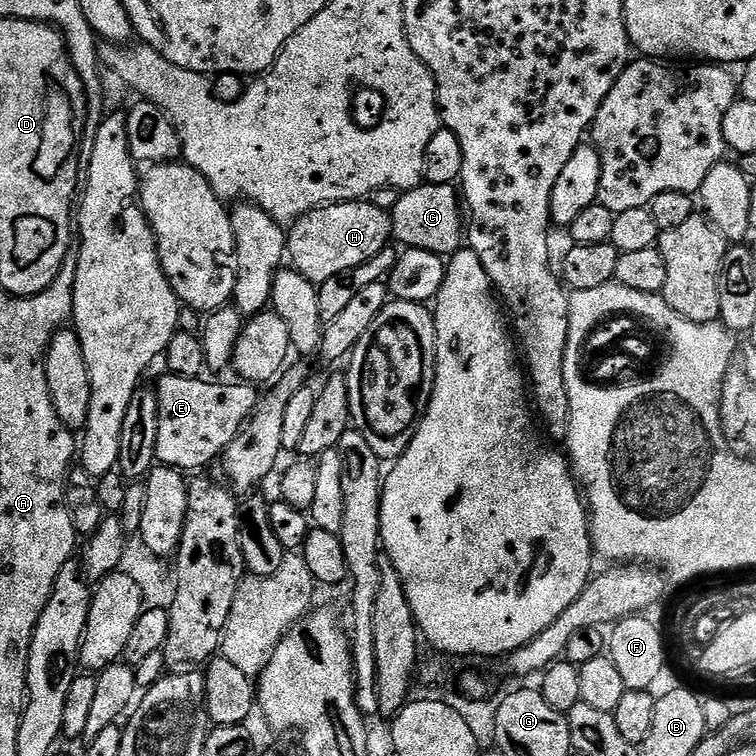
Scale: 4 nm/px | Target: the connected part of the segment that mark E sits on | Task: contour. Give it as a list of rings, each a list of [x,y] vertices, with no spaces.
[[[164,374],[160,381],[154,384],[158,398],[158,438],[156,439],[156,459],[161,465],[169,468],[189,470],[188,468],[204,468],[211,460],[219,461],[224,455],[224,449],[234,442],[252,413],[256,411],[258,392],[248,384],[211,384],[208,378],[195,376],[173,376]]]

